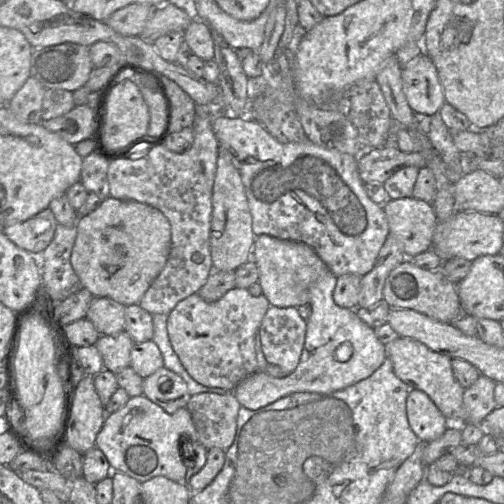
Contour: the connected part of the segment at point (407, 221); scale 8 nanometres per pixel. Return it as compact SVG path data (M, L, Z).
M415 197L389 199L382 205L389 226L389 236L394 236L404 251L407 259L428 251L438 223L433 205Z

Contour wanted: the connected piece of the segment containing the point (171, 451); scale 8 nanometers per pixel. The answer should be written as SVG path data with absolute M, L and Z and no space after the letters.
M145 395L131 397L118 411L106 413L96 437L96 446L105 454L109 464L141 483L156 476L186 483L185 459L193 458L191 451L185 451L190 449L188 443L201 442L187 407L169 414Z

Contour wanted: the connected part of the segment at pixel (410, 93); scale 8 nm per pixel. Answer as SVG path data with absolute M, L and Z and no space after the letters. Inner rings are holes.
M427 54L402 68L401 77L404 94L414 113L432 116L446 103L437 68Z

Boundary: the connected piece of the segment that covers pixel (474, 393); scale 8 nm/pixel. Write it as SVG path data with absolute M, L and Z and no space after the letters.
M481 374L472 386L463 393L463 420L466 423L481 424L497 404L494 399L496 382Z

